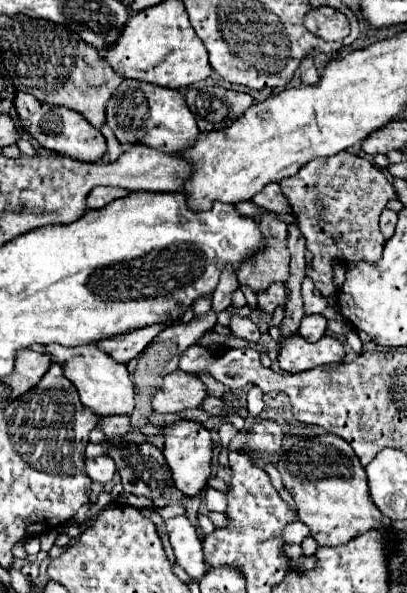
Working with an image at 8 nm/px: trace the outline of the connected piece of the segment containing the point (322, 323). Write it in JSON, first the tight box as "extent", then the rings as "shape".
{"extent":[300,315,328,341],"shape":[[[306,315],[300,323],[300,333],[302,337],[306,337],[308,341],[318,341],[328,329],[328,321],[324,315]]]}

